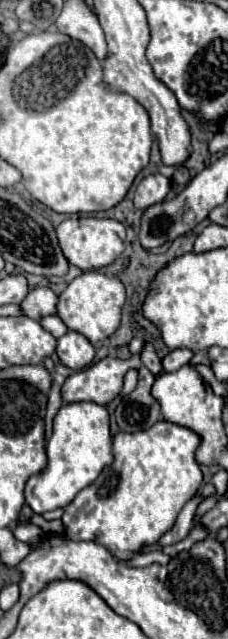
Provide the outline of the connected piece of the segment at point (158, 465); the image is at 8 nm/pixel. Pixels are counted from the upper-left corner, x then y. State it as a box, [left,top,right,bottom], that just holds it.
[63,423,203,561]

